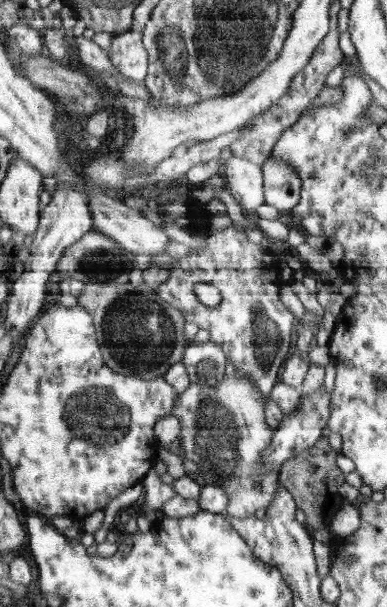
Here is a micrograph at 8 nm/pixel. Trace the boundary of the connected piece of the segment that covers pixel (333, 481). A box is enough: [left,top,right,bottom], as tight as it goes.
[280,437,346,530]

